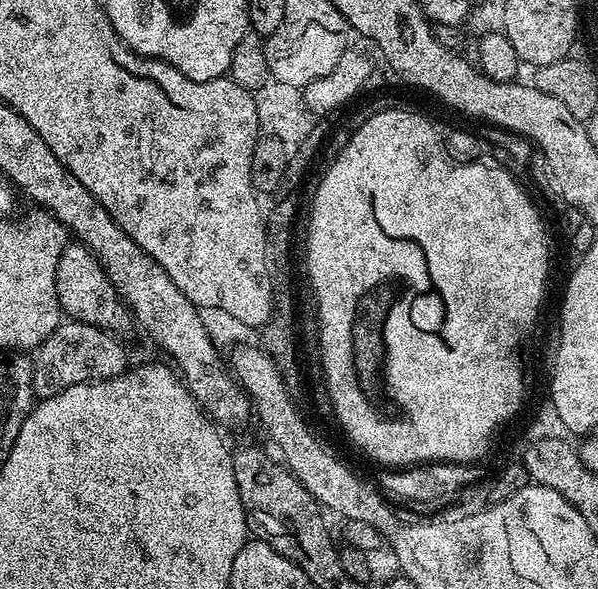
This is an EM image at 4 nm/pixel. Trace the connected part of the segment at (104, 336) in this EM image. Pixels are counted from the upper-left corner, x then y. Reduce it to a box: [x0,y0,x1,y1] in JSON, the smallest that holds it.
[30,320,126,398]

